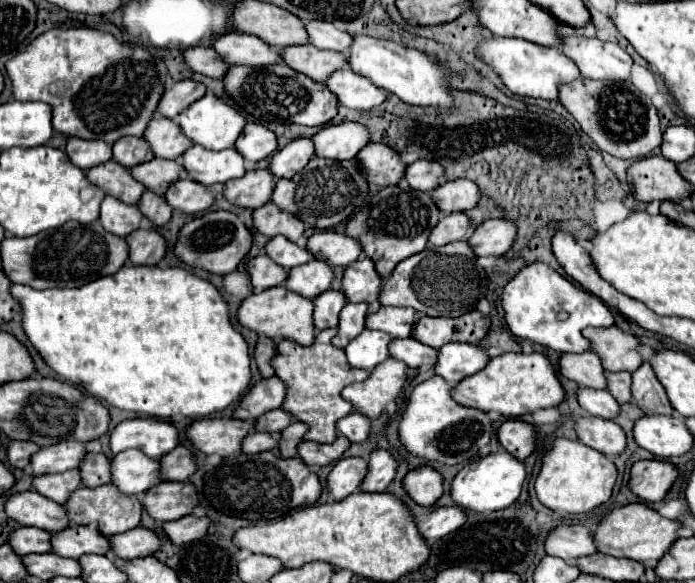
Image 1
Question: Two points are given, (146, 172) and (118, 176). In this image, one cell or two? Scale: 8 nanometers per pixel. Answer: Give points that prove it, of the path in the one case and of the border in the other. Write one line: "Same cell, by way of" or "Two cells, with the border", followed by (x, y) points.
Two cells, with the border (130, 168), (133, 177), (137, 179), (137, 181), (140, 181), (145, 186), (146, 190)

